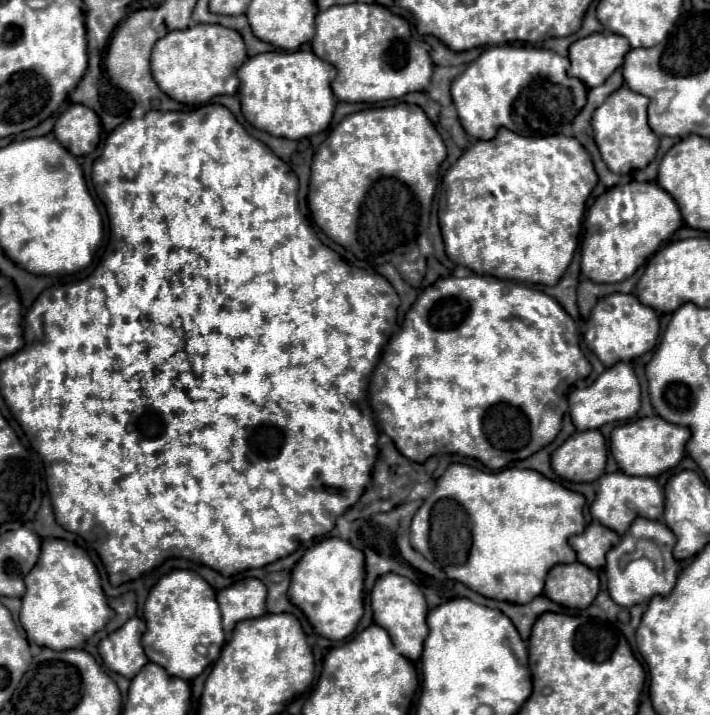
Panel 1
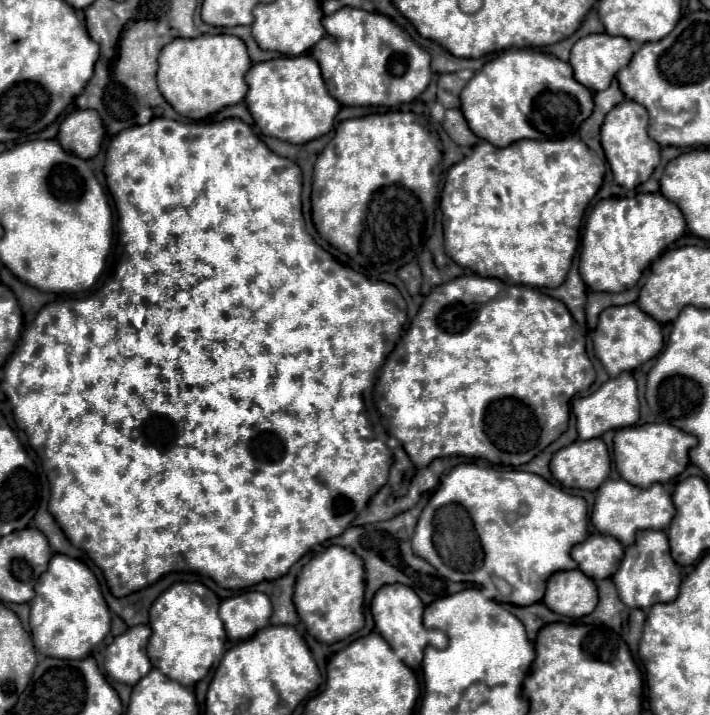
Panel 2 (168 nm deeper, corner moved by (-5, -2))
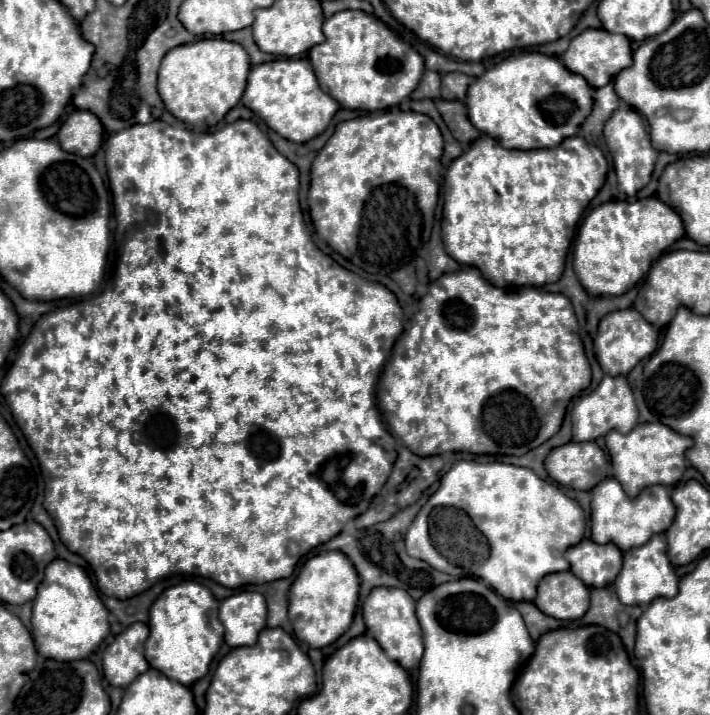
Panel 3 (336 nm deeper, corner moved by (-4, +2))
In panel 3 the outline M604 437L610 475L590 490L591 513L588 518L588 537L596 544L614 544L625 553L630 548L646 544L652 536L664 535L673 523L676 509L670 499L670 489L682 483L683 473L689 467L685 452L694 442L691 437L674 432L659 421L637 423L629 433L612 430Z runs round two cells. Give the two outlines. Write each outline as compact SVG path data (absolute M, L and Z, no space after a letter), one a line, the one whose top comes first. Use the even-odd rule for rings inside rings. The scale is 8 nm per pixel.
M659 421L637 423L629 433L612 430L605 436L605 446L609 457L610 476L620 482L631 499L653 485L674 487L682 483L683 473L689 467L685 452L693 446L693 439L674 432Z
M605 477L605 480L590 490L588 537L596 544L614 544L625 553L630 548L646 544L652 536L664 535L676 516L676 509L670 499L670 489L662 485L653 485L641 491L637 498L631 499L615 477Z

